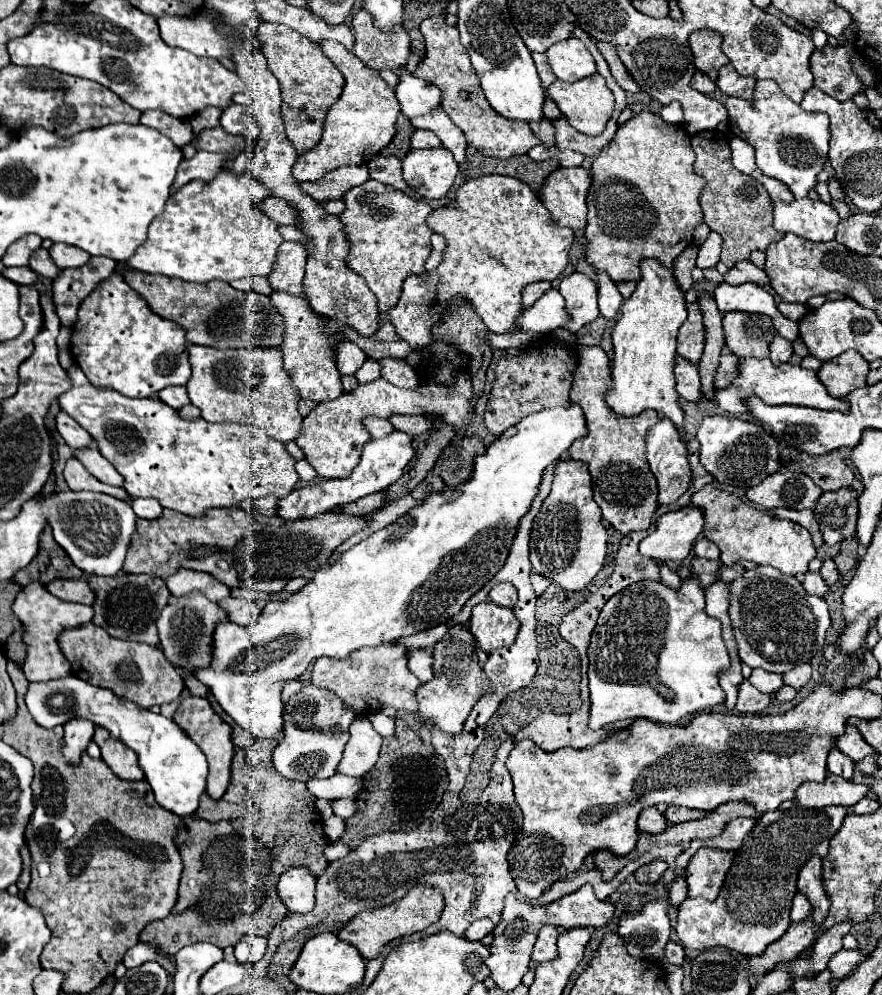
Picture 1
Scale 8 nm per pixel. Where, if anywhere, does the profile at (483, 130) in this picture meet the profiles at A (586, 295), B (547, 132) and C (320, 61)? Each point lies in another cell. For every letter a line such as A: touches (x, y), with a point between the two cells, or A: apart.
A: apart
B: touches (534, 133)
C: apart

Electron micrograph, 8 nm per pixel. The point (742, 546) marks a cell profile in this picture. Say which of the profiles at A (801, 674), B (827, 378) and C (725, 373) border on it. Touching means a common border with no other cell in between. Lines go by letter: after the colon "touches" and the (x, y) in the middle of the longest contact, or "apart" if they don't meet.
A: apart
B: apart
C: apart

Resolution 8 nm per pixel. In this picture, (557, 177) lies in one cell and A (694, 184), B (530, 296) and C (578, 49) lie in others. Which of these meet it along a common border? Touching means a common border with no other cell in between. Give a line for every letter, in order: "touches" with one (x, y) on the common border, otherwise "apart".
A: touches (586, 201)
B: apart
C: apart

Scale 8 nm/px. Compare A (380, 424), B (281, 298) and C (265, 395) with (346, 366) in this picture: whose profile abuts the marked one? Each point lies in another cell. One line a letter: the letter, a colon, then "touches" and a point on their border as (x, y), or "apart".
A: apart
B: touches (335, 357)
C: apart

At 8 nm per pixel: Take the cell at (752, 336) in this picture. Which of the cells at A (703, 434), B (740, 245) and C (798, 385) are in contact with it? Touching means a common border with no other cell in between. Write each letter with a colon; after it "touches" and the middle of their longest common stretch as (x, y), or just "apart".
A: apart
B: apart
C: touches (754, 357)

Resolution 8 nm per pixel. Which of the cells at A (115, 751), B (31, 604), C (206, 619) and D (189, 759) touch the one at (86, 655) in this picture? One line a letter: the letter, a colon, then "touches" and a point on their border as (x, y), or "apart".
A: apart
B: touches (62, 650)
C: touches (168, 659)
D: touches (110, 691)

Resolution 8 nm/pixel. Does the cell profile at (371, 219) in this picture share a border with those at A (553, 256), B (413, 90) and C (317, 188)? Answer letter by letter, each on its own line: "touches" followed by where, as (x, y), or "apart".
A: touches (401, 290)
B: apart
C: touches (354, 186)

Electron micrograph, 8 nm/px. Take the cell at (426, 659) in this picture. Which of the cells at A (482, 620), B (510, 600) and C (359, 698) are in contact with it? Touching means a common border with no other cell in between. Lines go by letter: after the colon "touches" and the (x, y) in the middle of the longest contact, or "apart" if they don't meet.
A: apart
B: apart
C: touches (411, 671)

